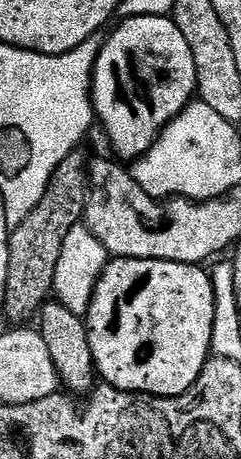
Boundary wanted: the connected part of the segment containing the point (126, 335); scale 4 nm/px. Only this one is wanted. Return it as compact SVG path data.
M111 258L102 271L102 275L95 285L94 295L88 312L88 326L90 328L90 344L95 368L105 382L110 383L121 391L135 391L141 395L156 395L159 399L174 399L185 393L198 380L204 369L206 360L211 358L210 342L214 328L214 279L202 272L201 266L193 263L173 263L172 261L156 261L155 259L115 259Z

